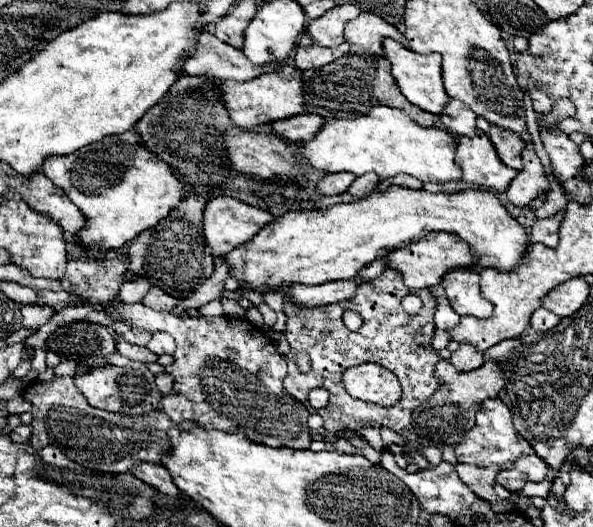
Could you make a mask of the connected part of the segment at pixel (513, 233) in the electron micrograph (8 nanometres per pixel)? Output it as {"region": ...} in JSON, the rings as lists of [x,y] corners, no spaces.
{"region":[[[392,186],[386,192],[372,192],[366,198],[360,198],[352,204],[336,204],[326,210],[294,210],[286,212],[280,218],[274,218],[266,228],[262,228],[250,242],[234,248],[224,258],[230,264],[230,272],[236,280],[240,280],[246,288],[252,290],[282,290],[288,284],[322,284],[330,280],[350,280],[356,272],[370,264],[382,254],[402,248],[410,242],[418,242],[428,232],[450,232],[460,240],[468,242],[472,254],[476,258],[478,270],[482,268],[498,268],[498,270],[514,270],[518,262],[522,262],[528,250],[528,236],[524,226],[514,220],[496,194],[488,190],[464,190],[456,194],[430,194],[426,190],[406,190],[402,186]]]}

